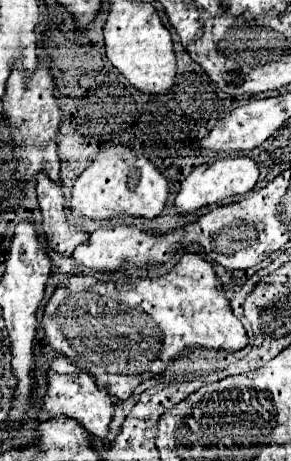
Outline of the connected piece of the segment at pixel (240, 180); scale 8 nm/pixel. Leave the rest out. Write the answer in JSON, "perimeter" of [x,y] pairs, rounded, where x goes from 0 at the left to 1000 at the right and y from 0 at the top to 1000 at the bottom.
{"perimeter":[[[838,338],[832,343],[735,343],[715,356],[687,356],[660,364],[646,386],[625,395],[625,408],[605,425],[598,447],[619,464],[646,464],[708,443],[742,443],[784,425],[845,421],[880,403],[880,395],[887,395],[887,360],[866,343],[838,343]]]}

